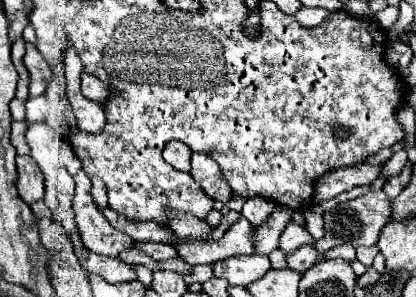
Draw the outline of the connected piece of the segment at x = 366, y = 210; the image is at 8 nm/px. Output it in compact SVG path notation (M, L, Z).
M376 189L376 191L366 193L358 199L340 203L332 213L324 215L326 235L314 247L318 253L326 253L328 249L332 249L336 245L352 245L352 247L376 245L378 233L384 227L384 223L390 219L390 215L392 215L392 201L386 197L384 189Z

